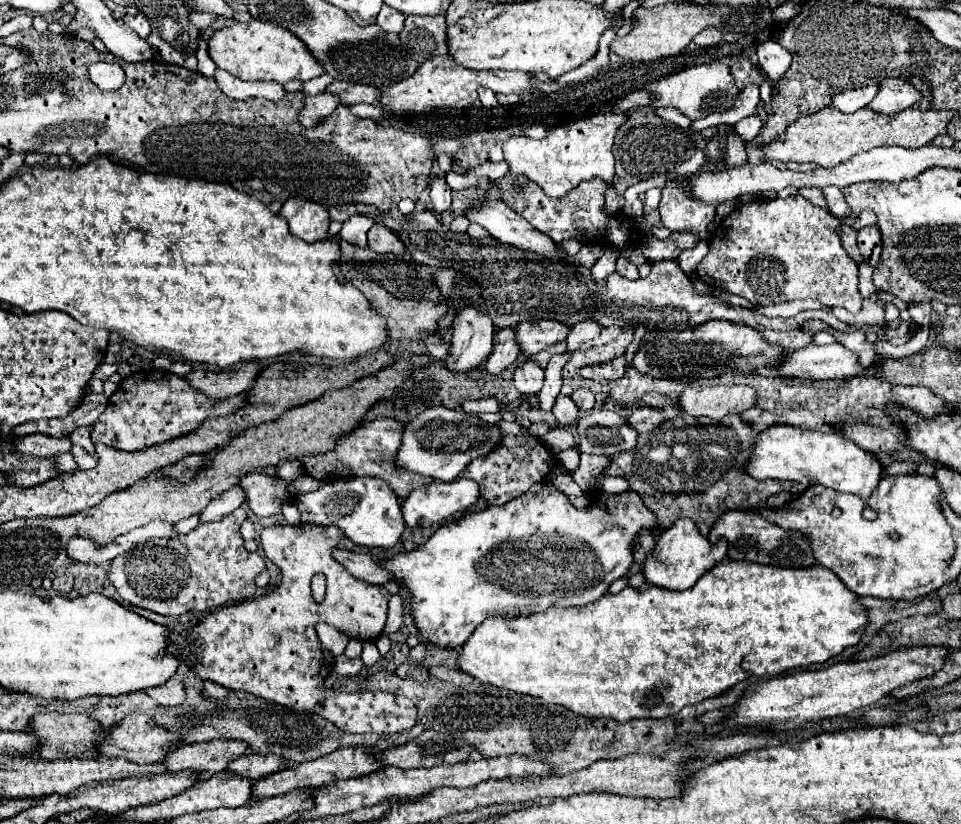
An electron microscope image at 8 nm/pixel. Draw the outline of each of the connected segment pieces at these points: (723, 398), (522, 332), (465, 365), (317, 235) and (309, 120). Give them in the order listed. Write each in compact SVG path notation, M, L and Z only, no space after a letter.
M689 385L681 395L679 403L691 417L713 417L721 419L729 413L743 413L757 405L757 393L749 385L713 385L697 387Z
M539 319L539 321L527 321L517 327L517 343L521 345L521 351L525 357L531 357L549 345L555 345L563 339L567 339L569 327L551 321L551 319Z
M473 307L463 309L453 323L453 339L445 367L449 371L469 373L485 365L493 349L493 333L493 321L485 313Z
M287 199L279 211L289 223L291 235L315 243L327 239L329 229L329 213L323 205L305 201L305 199Z
M319 93L315 97L307 97L305 107L299 113L299 121L303 123L303 127L313 127L323 117L331 115L337 105L339 105L339 101L337 101L337 97L333 97L333 93Z

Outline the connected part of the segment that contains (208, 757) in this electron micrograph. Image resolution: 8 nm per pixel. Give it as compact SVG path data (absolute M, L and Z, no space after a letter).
M215 739L209 743L179 745L165 759L167 773L181 773L181 769L201 769L201 781L207 781L213 773L219 773L227 767L229 761L235 761L247 751L247 743Z

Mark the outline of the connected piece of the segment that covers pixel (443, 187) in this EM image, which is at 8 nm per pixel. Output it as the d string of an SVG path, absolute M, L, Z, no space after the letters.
M443 175L435 177L435 181L431 185L431 203L433 203L433 211L437 215L445 213L451 207L451 189L445 183L445 177Z

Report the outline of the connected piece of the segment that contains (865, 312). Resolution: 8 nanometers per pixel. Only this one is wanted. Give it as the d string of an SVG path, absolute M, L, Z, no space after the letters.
M871 299L863 301L863 309L857 315L851 315L843 307L835 307L833 315L847 325L885 325L885 309Z

